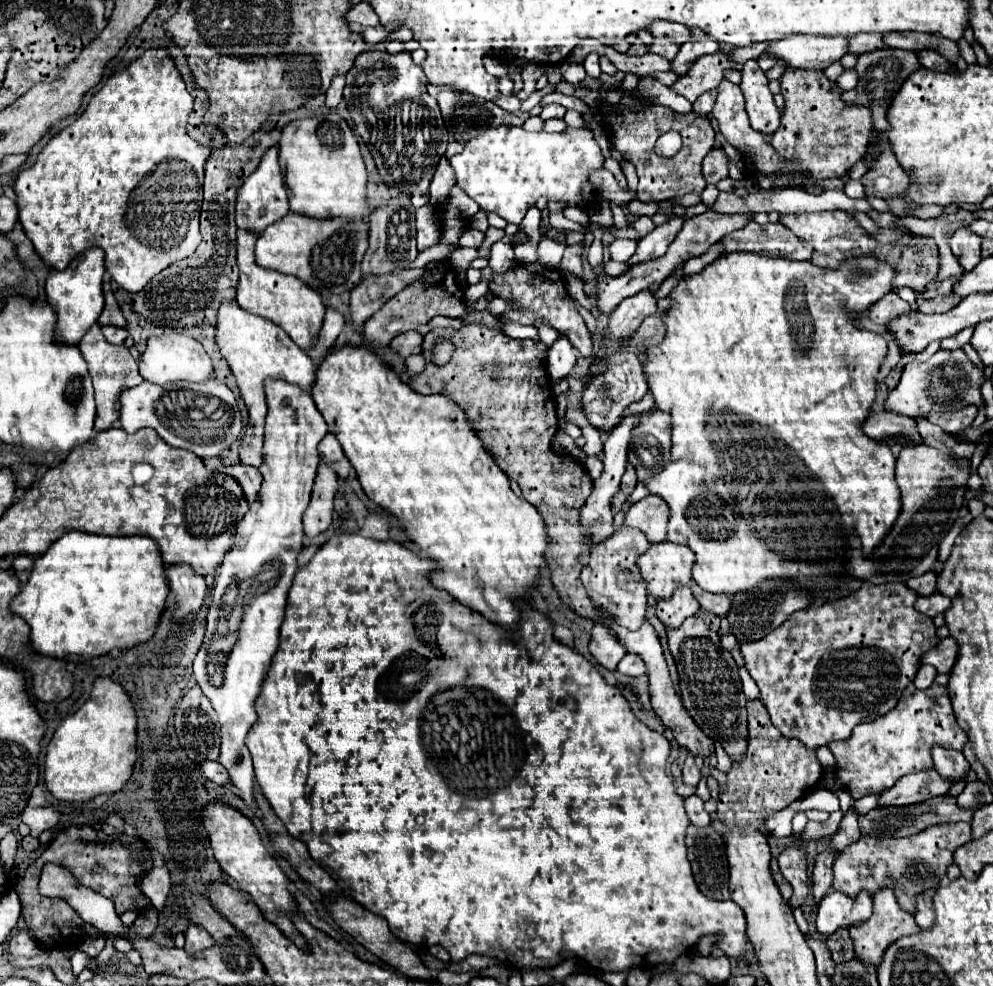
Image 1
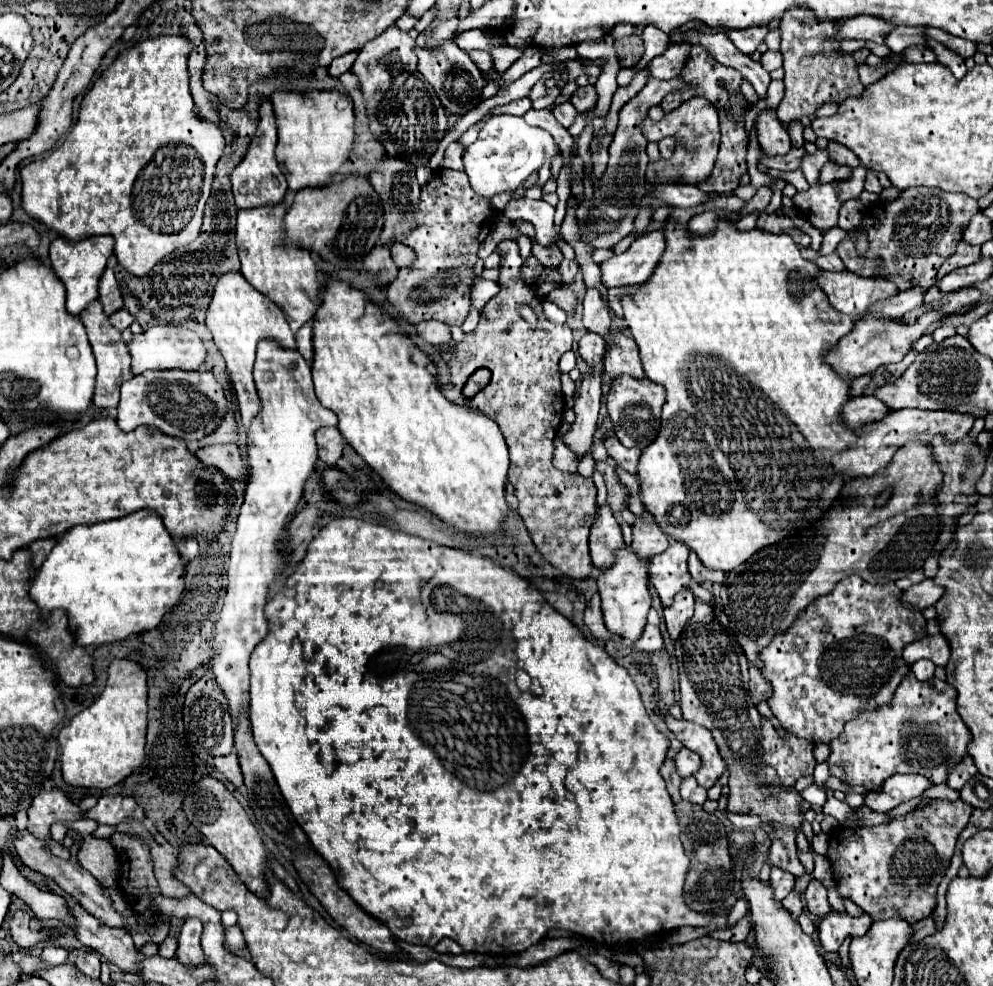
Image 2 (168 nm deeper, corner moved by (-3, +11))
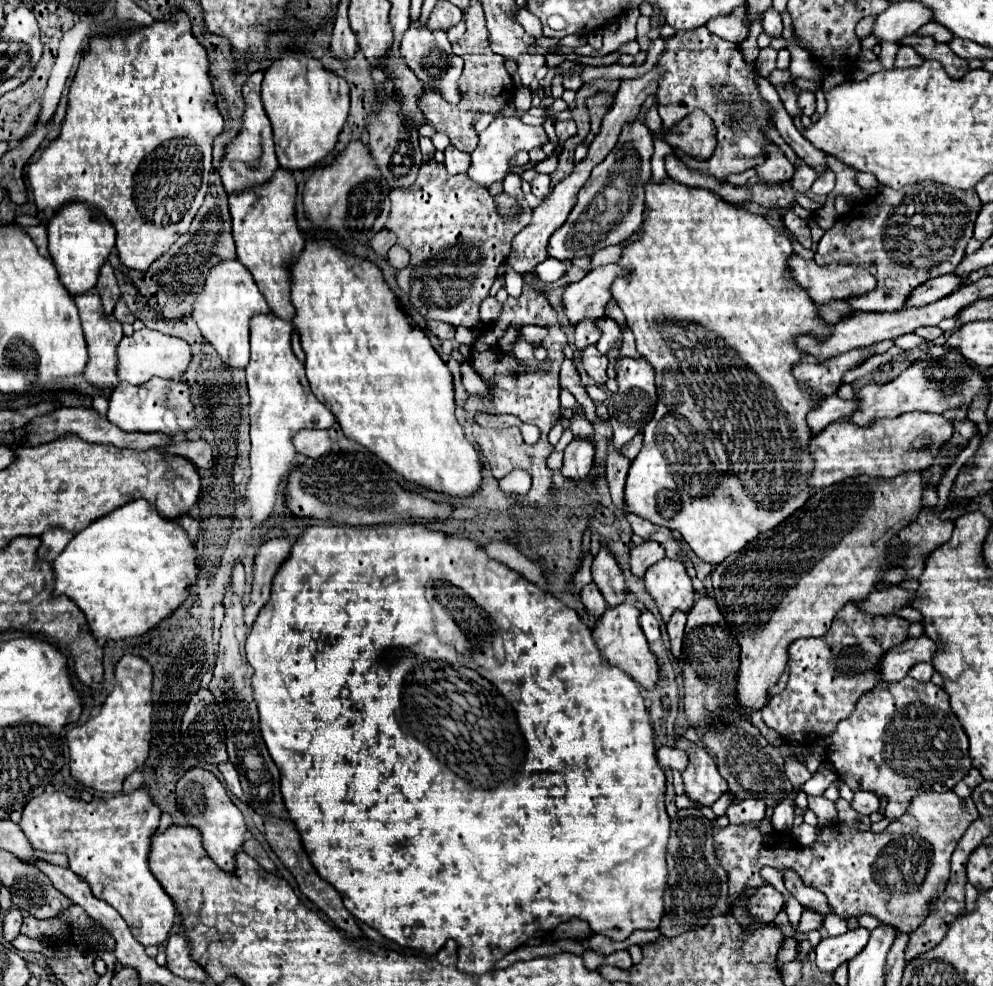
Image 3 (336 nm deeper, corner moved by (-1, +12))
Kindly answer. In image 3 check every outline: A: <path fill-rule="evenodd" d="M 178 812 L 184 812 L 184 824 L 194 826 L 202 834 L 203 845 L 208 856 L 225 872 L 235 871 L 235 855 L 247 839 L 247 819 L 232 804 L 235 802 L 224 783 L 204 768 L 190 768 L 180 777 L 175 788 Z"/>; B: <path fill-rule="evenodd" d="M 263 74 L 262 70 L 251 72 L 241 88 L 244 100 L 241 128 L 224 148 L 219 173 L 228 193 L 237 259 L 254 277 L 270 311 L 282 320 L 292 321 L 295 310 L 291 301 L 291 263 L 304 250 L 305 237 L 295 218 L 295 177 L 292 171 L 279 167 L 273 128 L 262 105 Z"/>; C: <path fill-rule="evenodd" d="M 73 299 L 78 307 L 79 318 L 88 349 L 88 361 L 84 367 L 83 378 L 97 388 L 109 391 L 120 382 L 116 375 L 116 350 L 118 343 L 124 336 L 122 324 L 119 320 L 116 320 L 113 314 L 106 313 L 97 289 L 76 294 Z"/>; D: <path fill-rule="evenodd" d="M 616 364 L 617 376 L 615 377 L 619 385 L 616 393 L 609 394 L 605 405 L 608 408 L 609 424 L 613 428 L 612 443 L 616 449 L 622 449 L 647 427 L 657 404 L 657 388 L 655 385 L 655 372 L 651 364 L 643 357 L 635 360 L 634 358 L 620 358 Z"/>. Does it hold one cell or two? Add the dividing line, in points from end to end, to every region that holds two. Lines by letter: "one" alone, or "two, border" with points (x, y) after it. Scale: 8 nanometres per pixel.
A: one
B: two, border (279, 167), (269, 179), (243, 190), (228, 193)
C: one
D: one

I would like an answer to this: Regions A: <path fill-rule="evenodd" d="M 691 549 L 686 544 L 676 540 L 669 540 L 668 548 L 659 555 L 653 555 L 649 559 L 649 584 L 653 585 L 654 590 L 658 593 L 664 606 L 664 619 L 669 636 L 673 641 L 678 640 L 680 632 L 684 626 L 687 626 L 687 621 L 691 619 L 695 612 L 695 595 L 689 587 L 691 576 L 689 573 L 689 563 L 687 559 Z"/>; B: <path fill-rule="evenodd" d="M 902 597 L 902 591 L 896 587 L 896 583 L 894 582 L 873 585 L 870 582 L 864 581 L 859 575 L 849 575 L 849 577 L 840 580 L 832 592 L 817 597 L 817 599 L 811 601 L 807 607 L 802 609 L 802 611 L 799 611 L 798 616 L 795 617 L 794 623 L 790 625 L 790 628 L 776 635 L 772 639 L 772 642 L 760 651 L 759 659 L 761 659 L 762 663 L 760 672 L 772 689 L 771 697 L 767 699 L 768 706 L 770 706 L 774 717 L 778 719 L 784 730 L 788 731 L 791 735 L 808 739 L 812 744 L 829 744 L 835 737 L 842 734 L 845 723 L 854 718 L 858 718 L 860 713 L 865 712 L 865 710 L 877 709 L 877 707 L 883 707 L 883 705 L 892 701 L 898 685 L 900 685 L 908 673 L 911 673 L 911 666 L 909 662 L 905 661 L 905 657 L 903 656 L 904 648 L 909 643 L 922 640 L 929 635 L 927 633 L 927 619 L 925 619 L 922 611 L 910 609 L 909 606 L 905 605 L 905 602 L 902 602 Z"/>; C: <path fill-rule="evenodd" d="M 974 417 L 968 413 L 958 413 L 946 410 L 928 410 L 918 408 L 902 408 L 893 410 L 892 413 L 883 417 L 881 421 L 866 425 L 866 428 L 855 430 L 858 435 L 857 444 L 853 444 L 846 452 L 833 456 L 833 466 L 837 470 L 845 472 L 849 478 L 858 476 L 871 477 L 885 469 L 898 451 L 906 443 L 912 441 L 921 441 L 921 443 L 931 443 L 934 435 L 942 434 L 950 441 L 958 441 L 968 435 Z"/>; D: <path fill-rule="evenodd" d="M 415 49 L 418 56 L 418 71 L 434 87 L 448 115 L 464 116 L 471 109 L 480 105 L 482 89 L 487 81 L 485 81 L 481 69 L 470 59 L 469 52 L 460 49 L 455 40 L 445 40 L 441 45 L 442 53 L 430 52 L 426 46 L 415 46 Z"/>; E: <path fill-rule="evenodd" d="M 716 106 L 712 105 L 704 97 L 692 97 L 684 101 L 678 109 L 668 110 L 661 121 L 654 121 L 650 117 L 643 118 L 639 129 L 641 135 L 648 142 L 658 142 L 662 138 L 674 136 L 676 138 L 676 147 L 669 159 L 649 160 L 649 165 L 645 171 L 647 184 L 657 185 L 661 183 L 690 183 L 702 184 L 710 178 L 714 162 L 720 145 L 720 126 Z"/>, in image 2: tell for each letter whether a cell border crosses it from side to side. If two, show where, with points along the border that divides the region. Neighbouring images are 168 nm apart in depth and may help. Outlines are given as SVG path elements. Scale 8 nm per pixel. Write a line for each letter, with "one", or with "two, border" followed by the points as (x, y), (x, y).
A: two, border (688, 587), (685, 586), (673, 598), (671, 603), (664, 607)
B: one
C: one
D: one
E: one

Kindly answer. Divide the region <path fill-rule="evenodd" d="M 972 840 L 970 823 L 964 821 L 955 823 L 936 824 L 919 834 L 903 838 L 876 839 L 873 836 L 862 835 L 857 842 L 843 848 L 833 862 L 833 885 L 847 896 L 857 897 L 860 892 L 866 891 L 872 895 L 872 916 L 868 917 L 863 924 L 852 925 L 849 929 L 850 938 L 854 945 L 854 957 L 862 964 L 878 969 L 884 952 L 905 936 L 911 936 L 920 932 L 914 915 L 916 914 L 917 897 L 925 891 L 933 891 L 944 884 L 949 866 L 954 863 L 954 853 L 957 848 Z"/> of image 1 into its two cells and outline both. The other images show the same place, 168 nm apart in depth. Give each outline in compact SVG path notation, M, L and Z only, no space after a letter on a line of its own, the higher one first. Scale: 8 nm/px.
M964 821L936 824L919 834L903 838L876 839L862 835L835 858L832 887L850 897L857 897L862 891L873 896L880 889L894 889L902 910L915 915L917 897L944 884L947 870L954 863L955 850L971 840L971 825Z
M880 889L873 895L872 900L872 916L863 921L863 924L852 925L849 933L854 945L854 957L862 961L862 964L878 969L884 952L891 944L905 936L911 936L920 932L920 928L916 924L914 915L902 910L894 894L894 889Z

